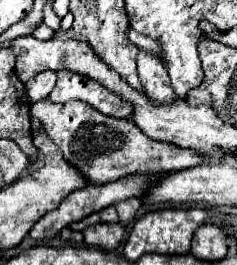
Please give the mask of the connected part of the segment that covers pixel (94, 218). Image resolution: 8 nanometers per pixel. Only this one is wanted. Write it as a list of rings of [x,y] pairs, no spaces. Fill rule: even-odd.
[[[109,206],[109,208],[105,208],[105,210],[99,210],[99,212],[95,212],[95,214],[87,216],[83,222],[71,224],[69,228],[71,228],[71,230],[83,230],[83,228],[87,228],[87,226],[91,226],[91,224],[97,224],[97,222],[119,222],[119,220],[117,220],[117,212],[115,212],[115,206]]]

